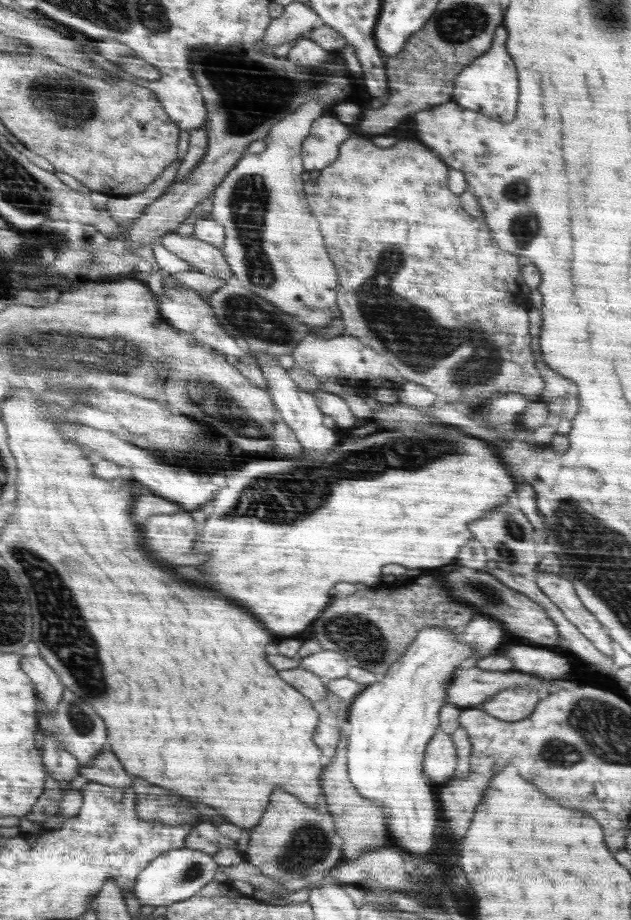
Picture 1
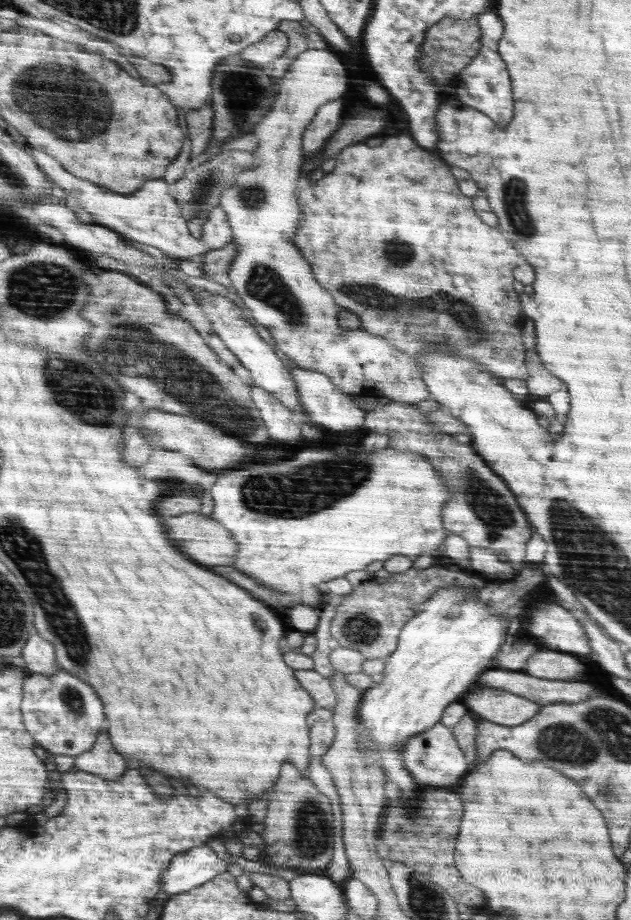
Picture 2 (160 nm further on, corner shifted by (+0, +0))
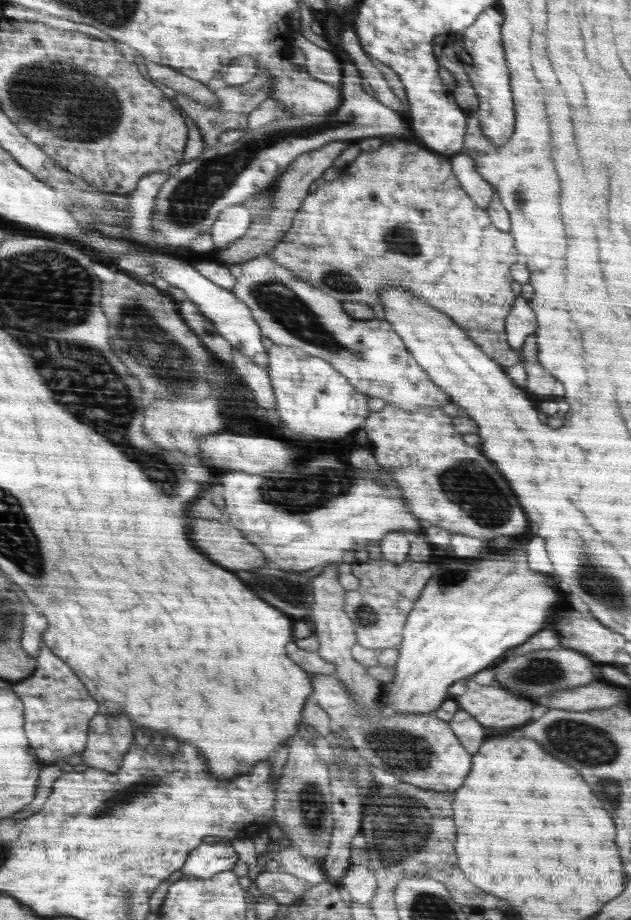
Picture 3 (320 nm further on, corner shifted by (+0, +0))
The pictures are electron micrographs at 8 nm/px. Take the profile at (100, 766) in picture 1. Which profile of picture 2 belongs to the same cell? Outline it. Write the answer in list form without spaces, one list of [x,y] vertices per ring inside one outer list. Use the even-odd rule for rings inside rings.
[[[106,731],[97,734],[95,743],[89,751],[75,757],[74,770],[89,771],[109,781],[115,782],[127,768],[125,758],[116,752]]]

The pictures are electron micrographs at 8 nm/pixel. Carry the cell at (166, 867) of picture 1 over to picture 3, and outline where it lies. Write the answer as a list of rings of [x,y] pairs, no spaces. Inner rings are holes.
[[[203,843],[198,849],[192,850],[181,869],[182,877],[207,879],[215,874],[232,870],[238,862],[238,856],[232,845],[219,843]]]

